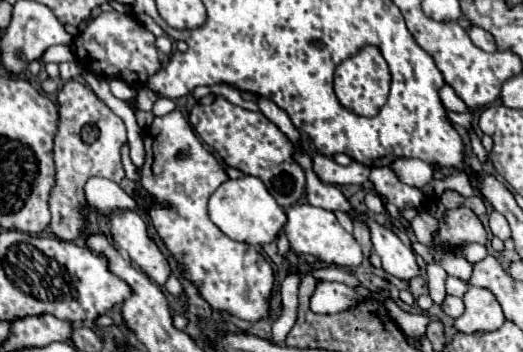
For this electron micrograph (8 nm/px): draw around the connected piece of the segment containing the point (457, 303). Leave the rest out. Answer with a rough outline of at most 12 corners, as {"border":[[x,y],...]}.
{"border":[[447,296],[441,308],[445,314],[457,318],[465,304],[457,296]]}

